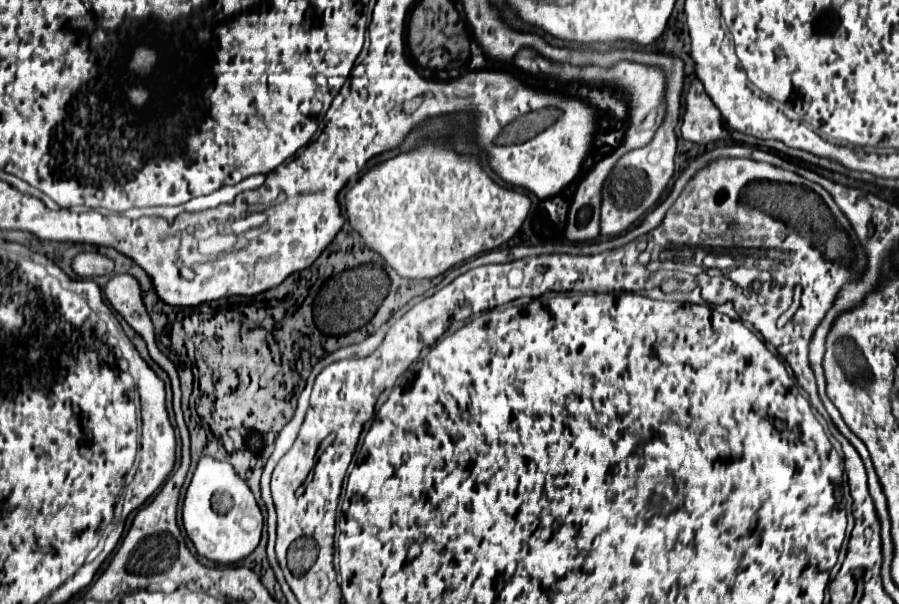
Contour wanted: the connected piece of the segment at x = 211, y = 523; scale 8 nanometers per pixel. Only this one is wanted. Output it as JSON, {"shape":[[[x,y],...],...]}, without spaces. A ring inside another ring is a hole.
{"shape":[[[202,456],[182,506],[184,528],[200,556],[223,565],[246,558],[260,542],[262,512],[246,482],[234,472],[232,464]]]}

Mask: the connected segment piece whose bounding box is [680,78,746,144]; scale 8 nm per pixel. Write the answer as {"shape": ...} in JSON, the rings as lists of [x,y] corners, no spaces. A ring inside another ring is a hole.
{"shape":[[[698,78],[692,80],[686,92],[680,130],[682,130],[684,140],[696,142],[696,144],[710,144],[718,140],[744,144],[746,140],[746,134],[728,130],[718,108],[712,104],[710,96],[704,92],[704,86],[700,84]]]}

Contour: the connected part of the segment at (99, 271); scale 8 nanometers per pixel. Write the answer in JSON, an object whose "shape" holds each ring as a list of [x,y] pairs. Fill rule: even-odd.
{"shape":[[[82,252],[74,256],[72,270],[80,278],[92,278],[92,276],[110,276],[114,270],[114,262],[102,254],[96,252]]]}

